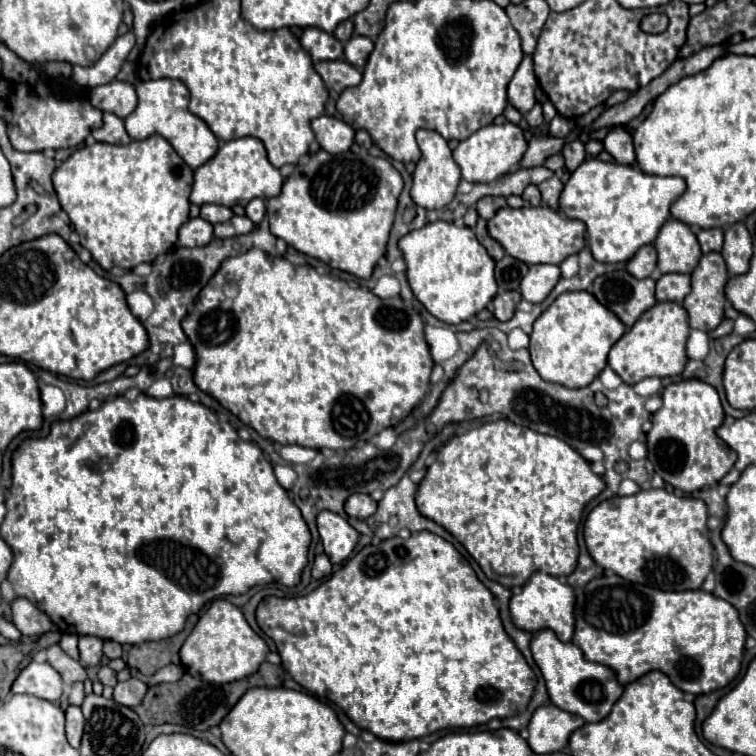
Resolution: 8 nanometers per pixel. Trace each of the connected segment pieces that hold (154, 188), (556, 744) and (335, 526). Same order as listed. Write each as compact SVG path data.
M161 136L127 146L95 142L75 150L53 172L53 186L91 256L105 270L131 270L175 246L179 228L189 220L193 168Z
M553 704L535 710L529 722L529 746L537 754L559 752L569 744L569 736L581 728L585 720L577 714L569 714Z
M329 510L319 512L317 528L321 534L325 554L333 564L339 564L351 556L353 548L357 546L359 532L345 518Z

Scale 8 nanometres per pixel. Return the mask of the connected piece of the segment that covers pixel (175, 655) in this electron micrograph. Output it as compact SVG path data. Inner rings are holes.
M193 616L187 624L187 628L167 640L155 640L155 642L143 642L137 644L129 650L129 658L127 664L131 668L137 668L143 676L153 676L157 670L161 670L167 664L181 664L179 660L179 650L185 642L185 638L189 636L189 632L193 630L193 626L197 624L197 618Z

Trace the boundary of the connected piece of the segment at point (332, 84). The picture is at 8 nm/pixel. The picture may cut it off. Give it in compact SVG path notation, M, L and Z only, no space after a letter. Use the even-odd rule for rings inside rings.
M331 60L331 62L317 62L315 70L321 74L323 82L327 84L329 90L335 90L337 94L341 94L345 88L357 86L361 82L361 72L351 66L345 60Z

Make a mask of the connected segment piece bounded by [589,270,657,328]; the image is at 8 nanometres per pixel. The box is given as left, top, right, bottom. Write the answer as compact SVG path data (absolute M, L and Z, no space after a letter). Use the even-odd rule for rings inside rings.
M627 270L609 272L605 276L599 276L591 284L589 292L601 304L613 310L627 328L631 328L645 310L657 304L655 280L653 278L637 280Z

